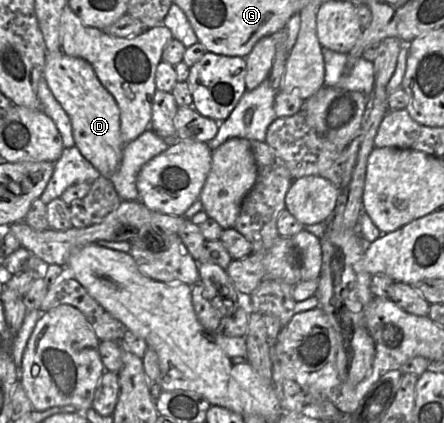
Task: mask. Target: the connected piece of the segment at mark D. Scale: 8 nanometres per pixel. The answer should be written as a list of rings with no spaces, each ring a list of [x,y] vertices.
[[[63,51],[47,53],[43,77],[54,97],[70,118],[76,147],[102,176],[111,178],[120,166],[125,146],[120,131],[120,110],[114,97],[102,85],[88,61],[66,55]]]

